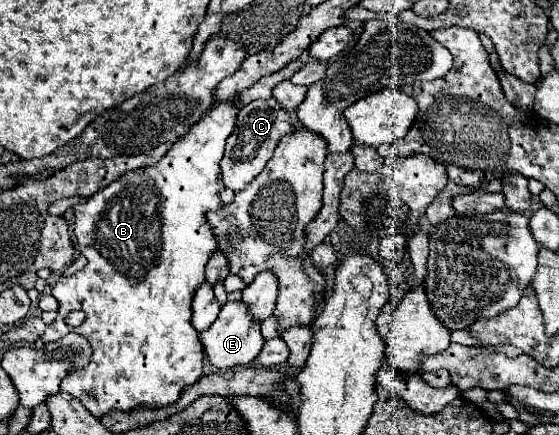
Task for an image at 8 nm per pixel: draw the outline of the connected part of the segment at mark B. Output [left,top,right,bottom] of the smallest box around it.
[43,96,239,418]

